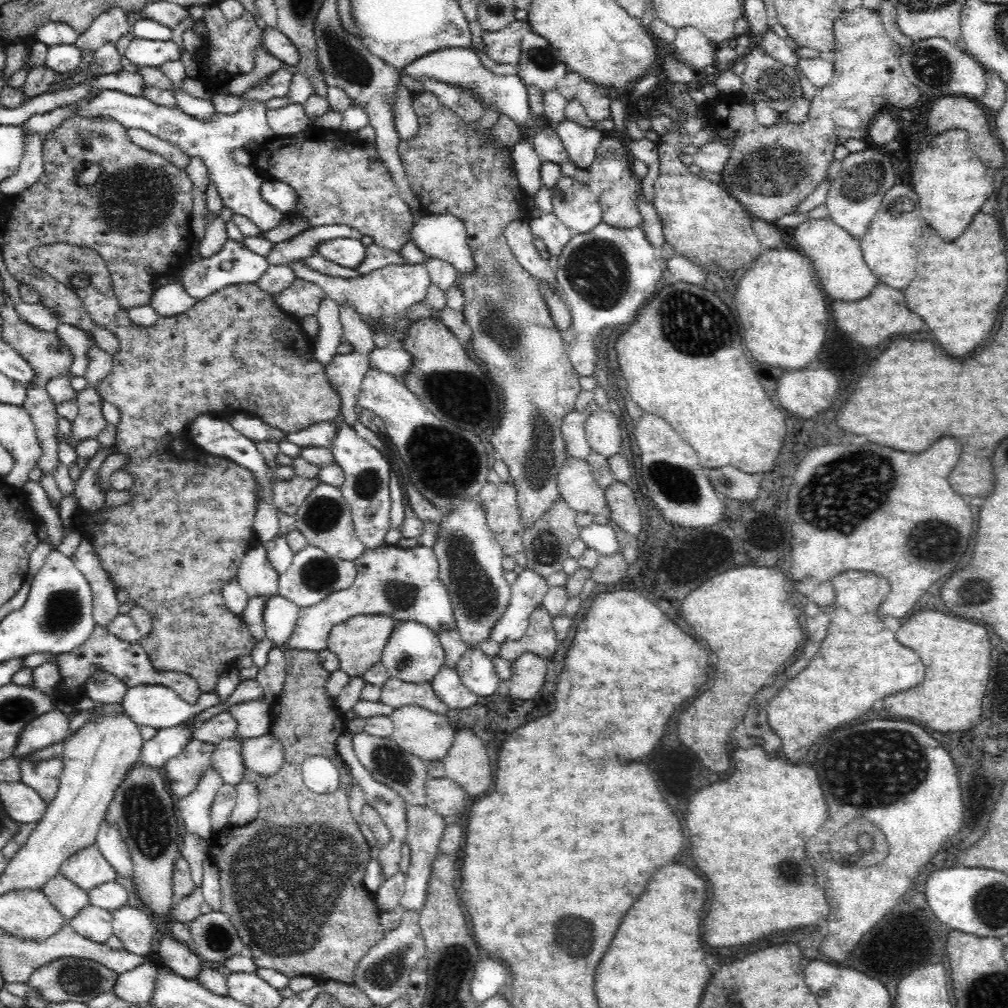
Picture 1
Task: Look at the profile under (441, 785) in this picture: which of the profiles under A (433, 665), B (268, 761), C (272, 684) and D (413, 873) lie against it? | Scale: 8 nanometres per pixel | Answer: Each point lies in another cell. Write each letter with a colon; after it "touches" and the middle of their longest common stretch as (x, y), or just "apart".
A: apart
B: apart
C: apart
D: touches (436, 811)

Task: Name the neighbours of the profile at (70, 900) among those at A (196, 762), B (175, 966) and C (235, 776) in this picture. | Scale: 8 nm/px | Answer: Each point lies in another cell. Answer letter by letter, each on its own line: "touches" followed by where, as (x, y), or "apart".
A: apart
B: apart
C: apart

